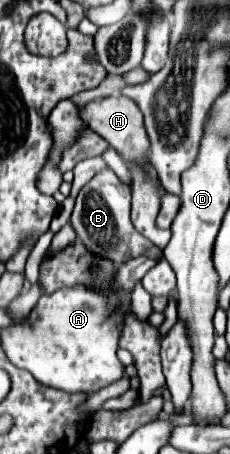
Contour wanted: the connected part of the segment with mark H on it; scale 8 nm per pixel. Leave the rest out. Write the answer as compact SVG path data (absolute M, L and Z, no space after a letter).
M108 96L108 98L92 100L80 108L80 116L88 124L88 128L94 130L96 134L100 134L112 148L116 148L116 152L120 152L124 160L136 162L136 164L142 164L146 160L150 142L148 142L148 134L144 130L142 112L138 108L138 104L134 104L134 100L130 100L126 96L118 96L118 98Z

